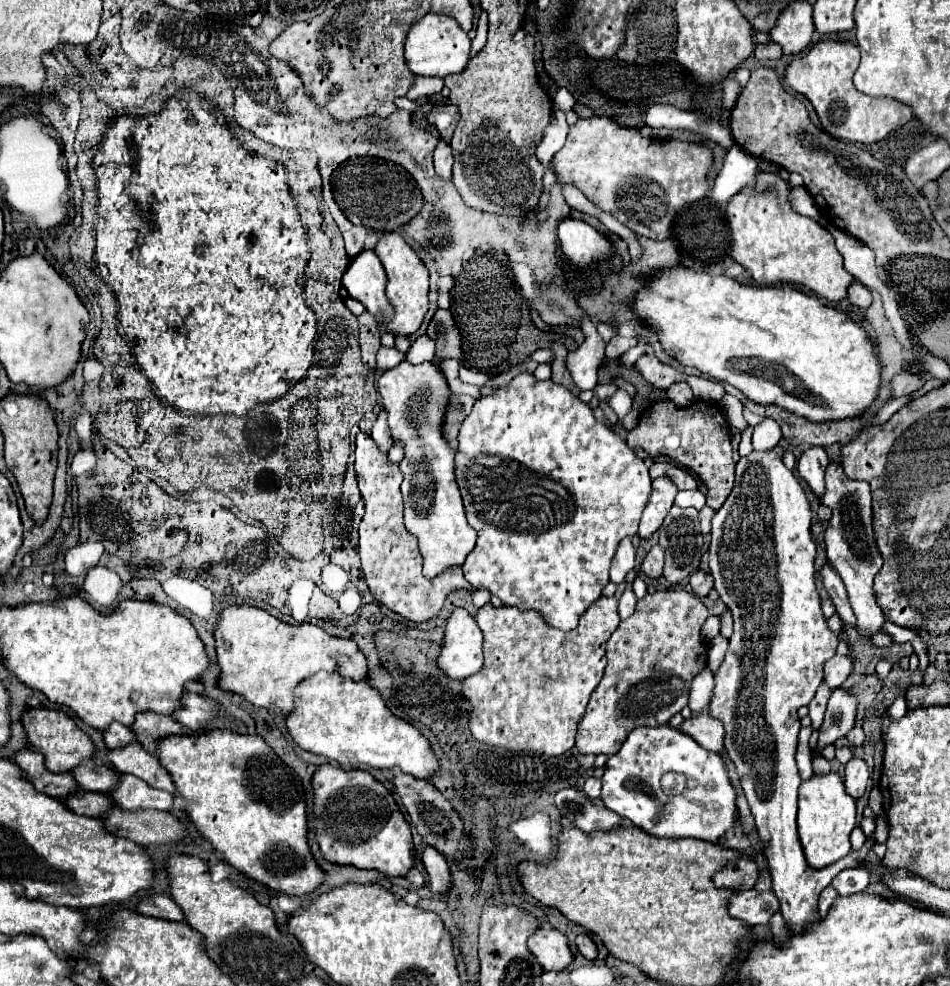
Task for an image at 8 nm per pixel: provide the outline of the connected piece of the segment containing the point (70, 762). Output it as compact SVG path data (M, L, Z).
M26 709L26 713L22 713L22 727L26 731L28 743L34 747L34 751L44 755L46 767L54 773L72 771L78 763L90 759L94 753L94 745L90 737L82 729L78 729L78 725L64 711Z

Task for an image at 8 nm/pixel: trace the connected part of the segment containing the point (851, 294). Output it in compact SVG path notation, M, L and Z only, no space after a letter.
M856 281L856 283L850 285L850 289L848 289L848 301L850 301L852 305L856 305L856 307L868 309L870 303L872 303L872 293L870 293L868 287L864 287L862 283Z

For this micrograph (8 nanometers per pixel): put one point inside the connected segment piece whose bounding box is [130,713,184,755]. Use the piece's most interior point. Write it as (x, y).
(148, 727)

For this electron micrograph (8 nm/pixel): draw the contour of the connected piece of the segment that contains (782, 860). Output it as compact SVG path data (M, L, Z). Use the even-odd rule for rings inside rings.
M782 447L770 451L752 451L736 463L736 483L726 503L712 517L712 539L710 539L710 573L714 577L714 589L732 613L734 633L728 639L728 651L714 673L714 691L708 705L710 717L724 725L724 749L736 765L742 789L746 793L750 811L756 819L756 829L766 845L766 861L772 875L772 887L780 901L780 911L786 925L792 931L800 931L810 917L816 919L818 893L830 885L838 871L858 867L866 859L870 847L876 843L874 835L866 837L862 849L852 851L842 861L828 865L826 869L810 869L802 853L796 831L796 809L798 809L798 787L802 783L796 767L796 745L800 719L796 711L808 705L822 685L824 663L836 655L838 637L828 629L828 623L820 609L820 597L816 591L816 543L810 535L810 503L802 485L794 473L782 463Z

